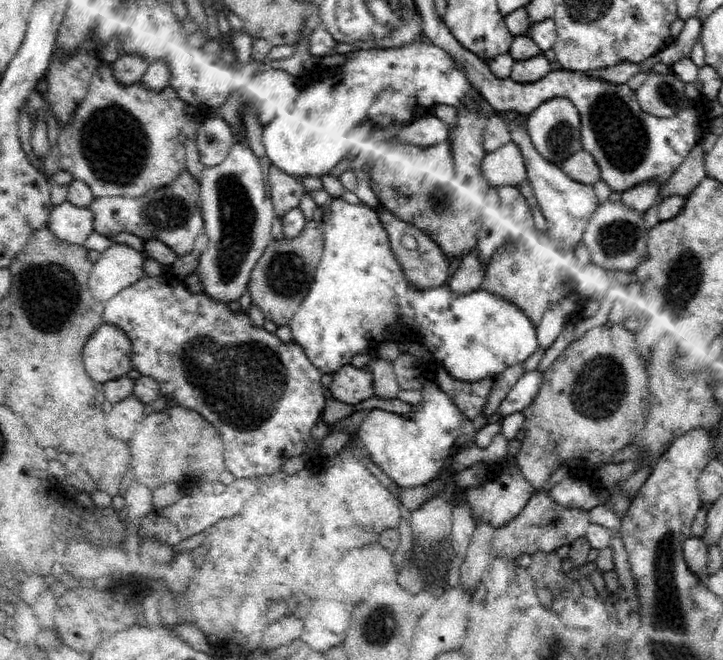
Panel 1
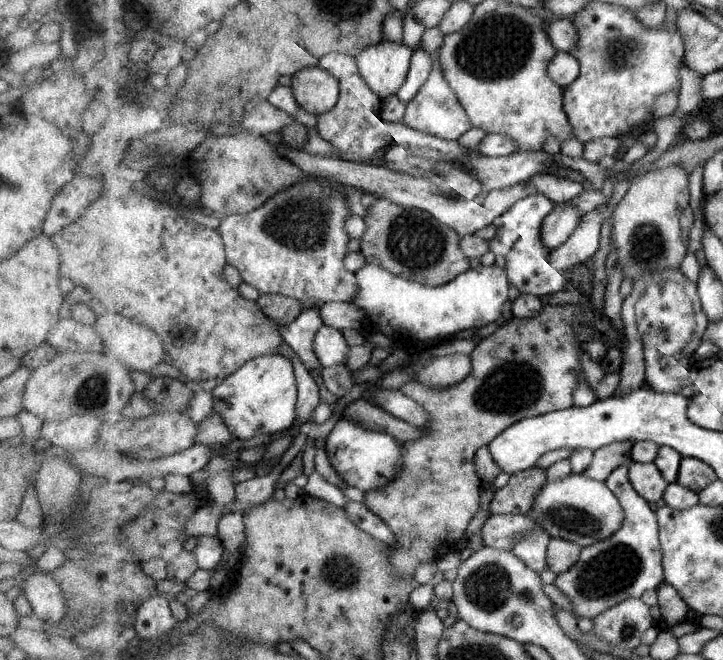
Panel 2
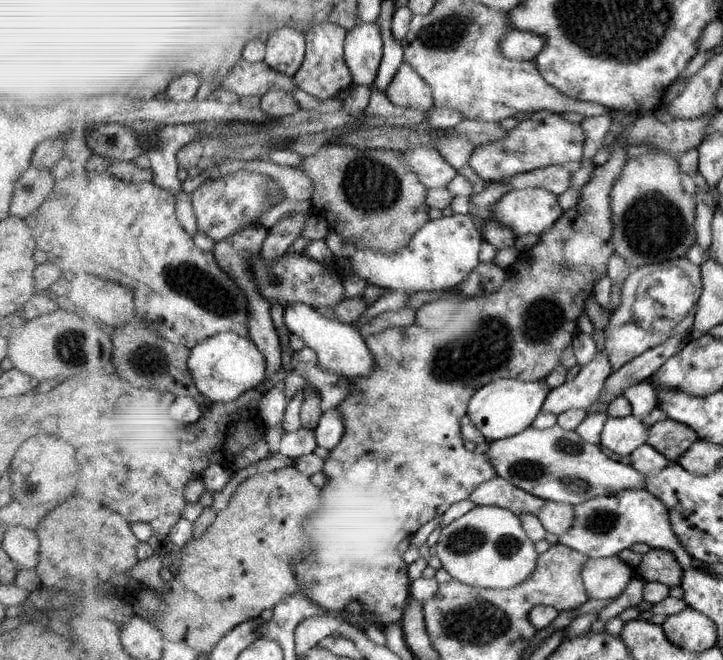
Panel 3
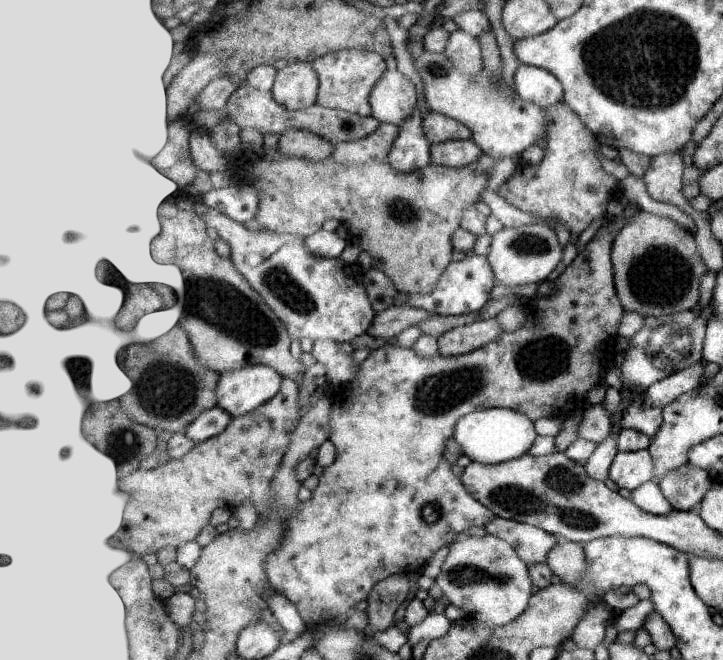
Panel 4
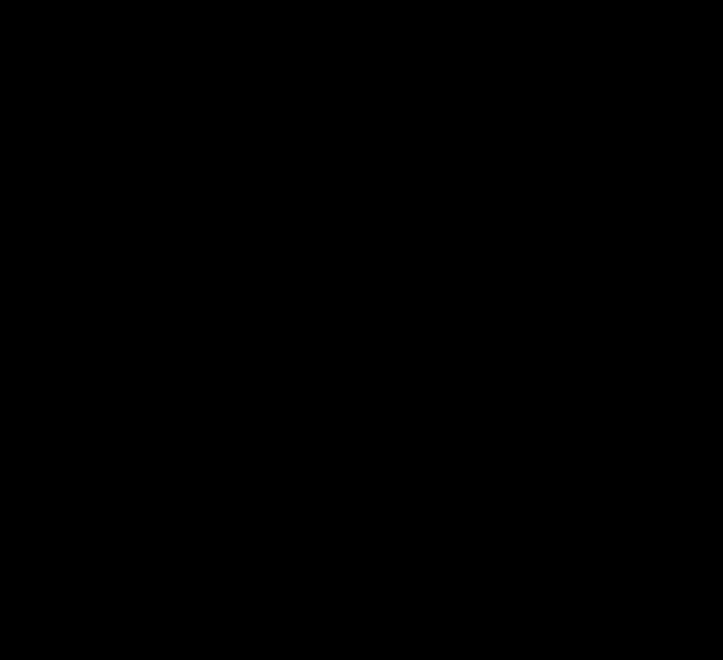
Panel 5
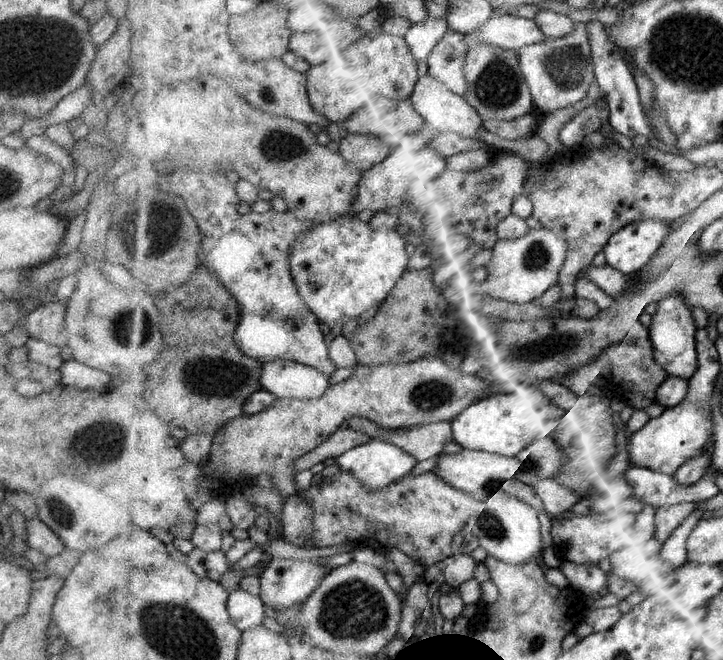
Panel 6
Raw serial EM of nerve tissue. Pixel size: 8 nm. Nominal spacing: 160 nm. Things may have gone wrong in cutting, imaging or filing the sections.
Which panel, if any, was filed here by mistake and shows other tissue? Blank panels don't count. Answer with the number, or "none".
none

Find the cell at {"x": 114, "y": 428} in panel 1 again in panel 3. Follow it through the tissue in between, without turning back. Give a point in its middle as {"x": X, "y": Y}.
{"x": 256, "y": 79}

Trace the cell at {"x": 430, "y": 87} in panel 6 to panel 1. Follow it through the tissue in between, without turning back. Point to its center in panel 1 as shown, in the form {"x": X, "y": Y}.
{"x": 121, "y": 263}

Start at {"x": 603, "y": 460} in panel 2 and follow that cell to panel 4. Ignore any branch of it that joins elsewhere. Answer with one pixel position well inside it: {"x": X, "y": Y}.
{"x": 662, "y": 394}

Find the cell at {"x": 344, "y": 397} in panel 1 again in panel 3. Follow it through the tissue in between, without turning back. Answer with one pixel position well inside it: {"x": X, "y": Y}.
{"x": 340, "y": 349}

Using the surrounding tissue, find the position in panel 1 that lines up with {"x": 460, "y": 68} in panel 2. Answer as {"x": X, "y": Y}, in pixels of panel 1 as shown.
{"x": 133, "y": 194}

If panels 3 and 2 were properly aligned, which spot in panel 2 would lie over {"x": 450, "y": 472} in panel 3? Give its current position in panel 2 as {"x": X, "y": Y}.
{"x": 459, "y": 509}

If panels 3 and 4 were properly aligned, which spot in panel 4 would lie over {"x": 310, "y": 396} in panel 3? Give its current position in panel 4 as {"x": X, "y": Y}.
{"x": 321, "y": 416}

